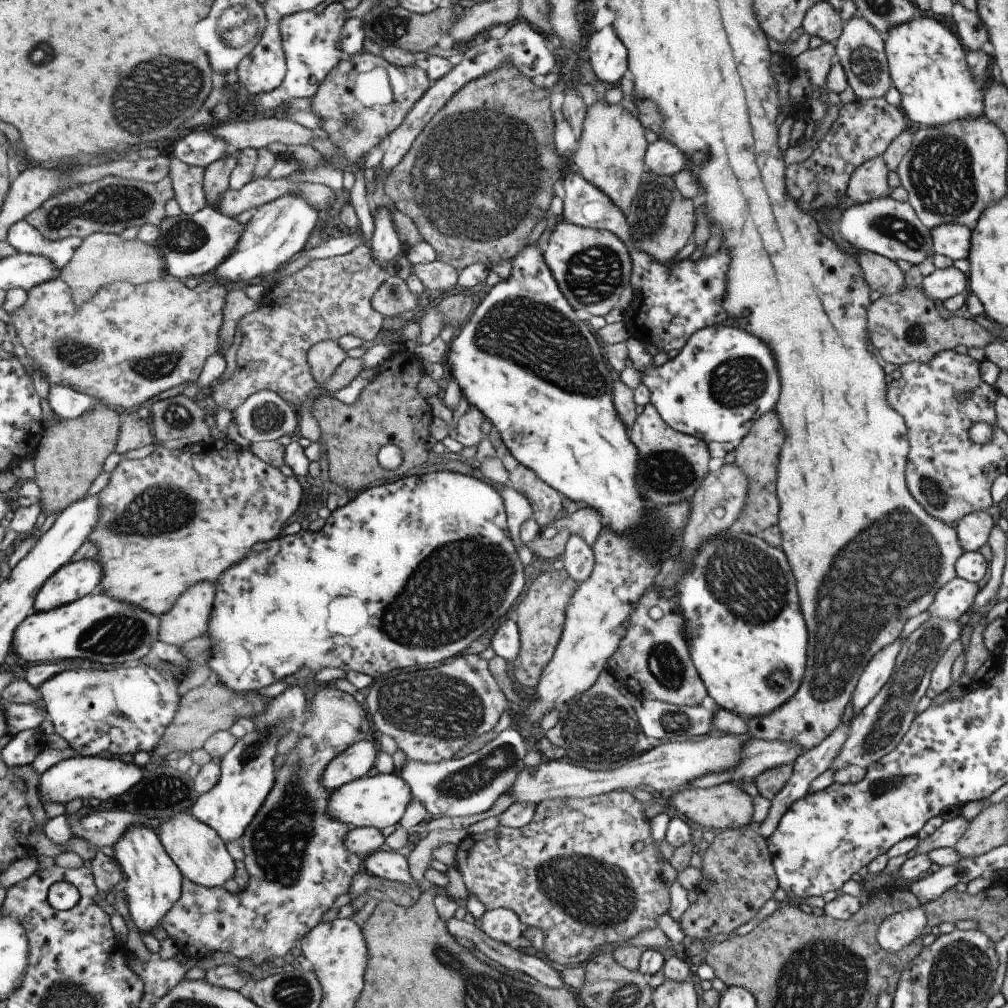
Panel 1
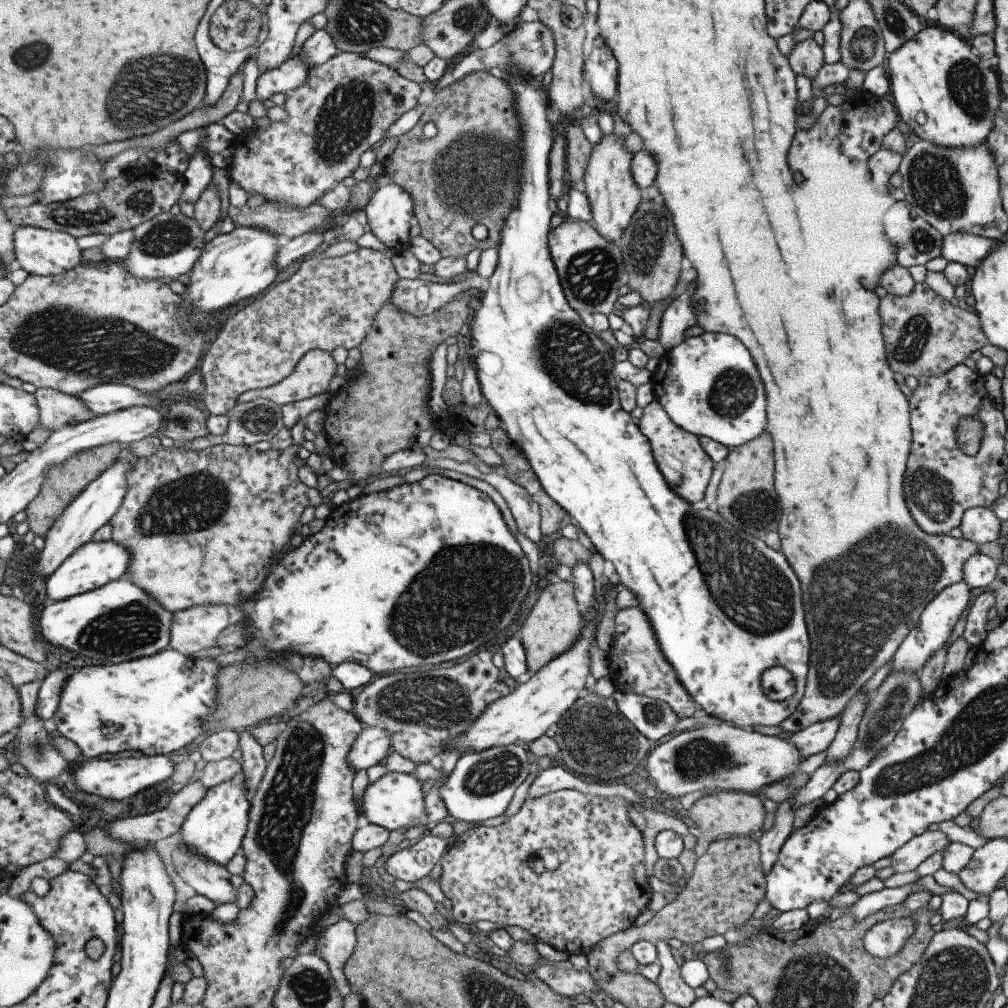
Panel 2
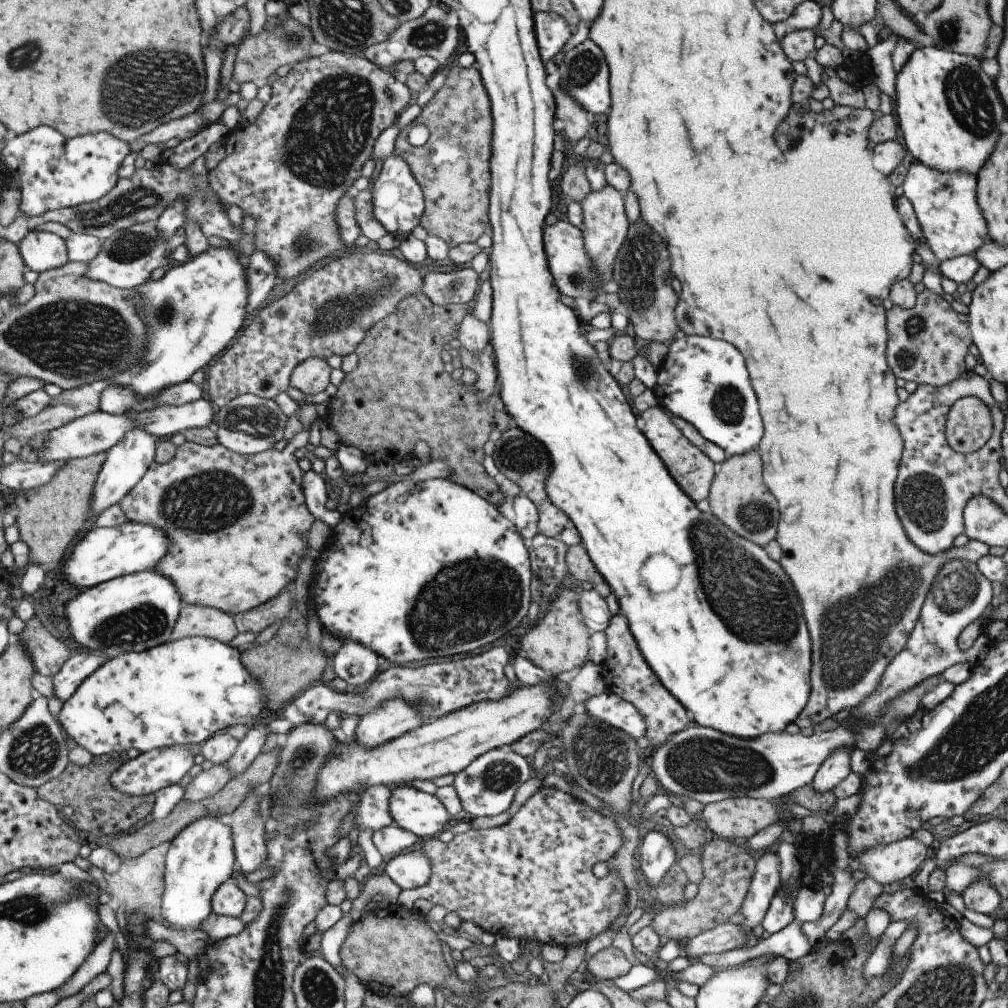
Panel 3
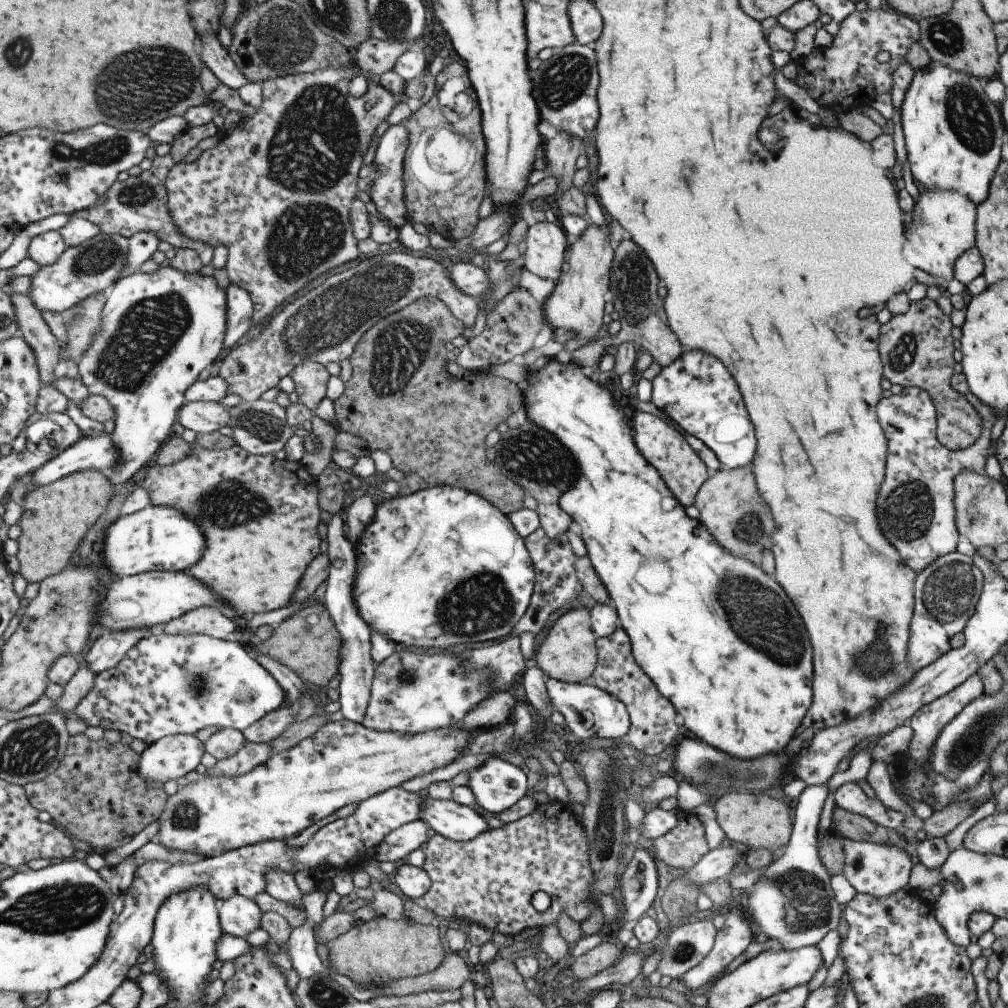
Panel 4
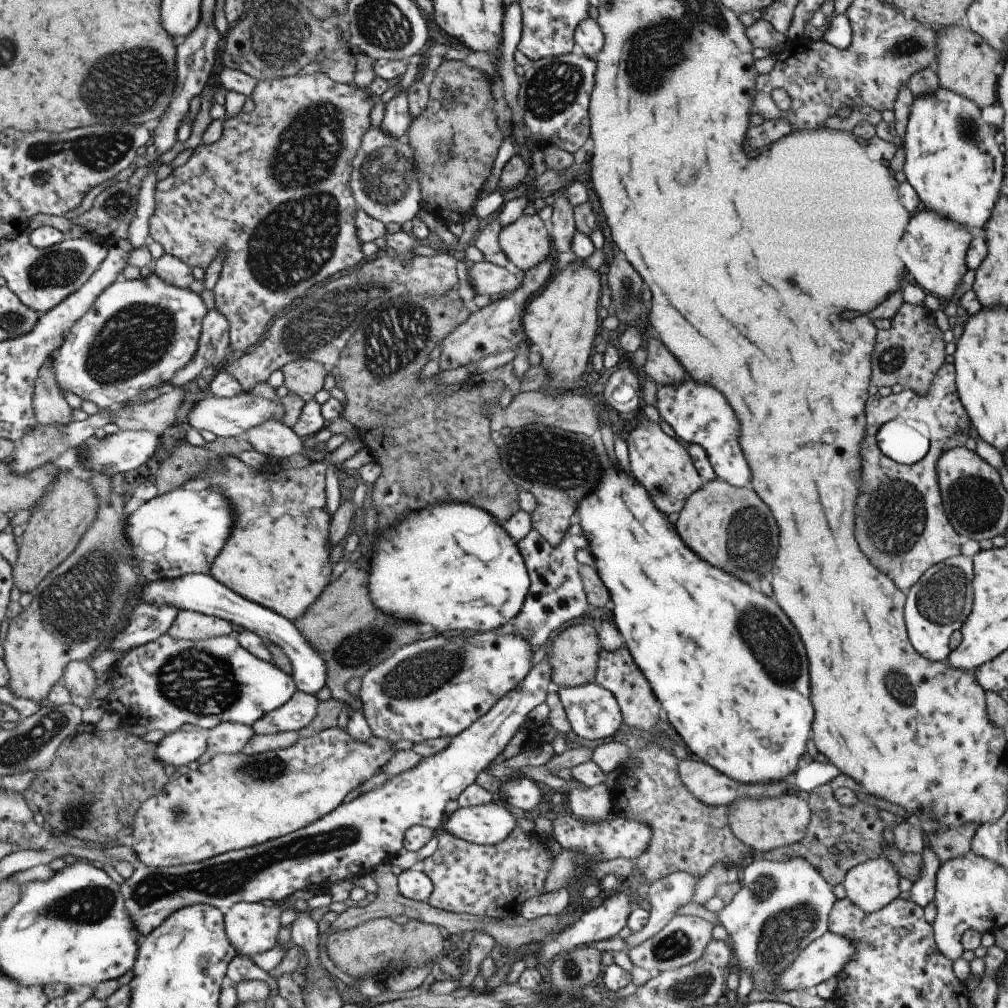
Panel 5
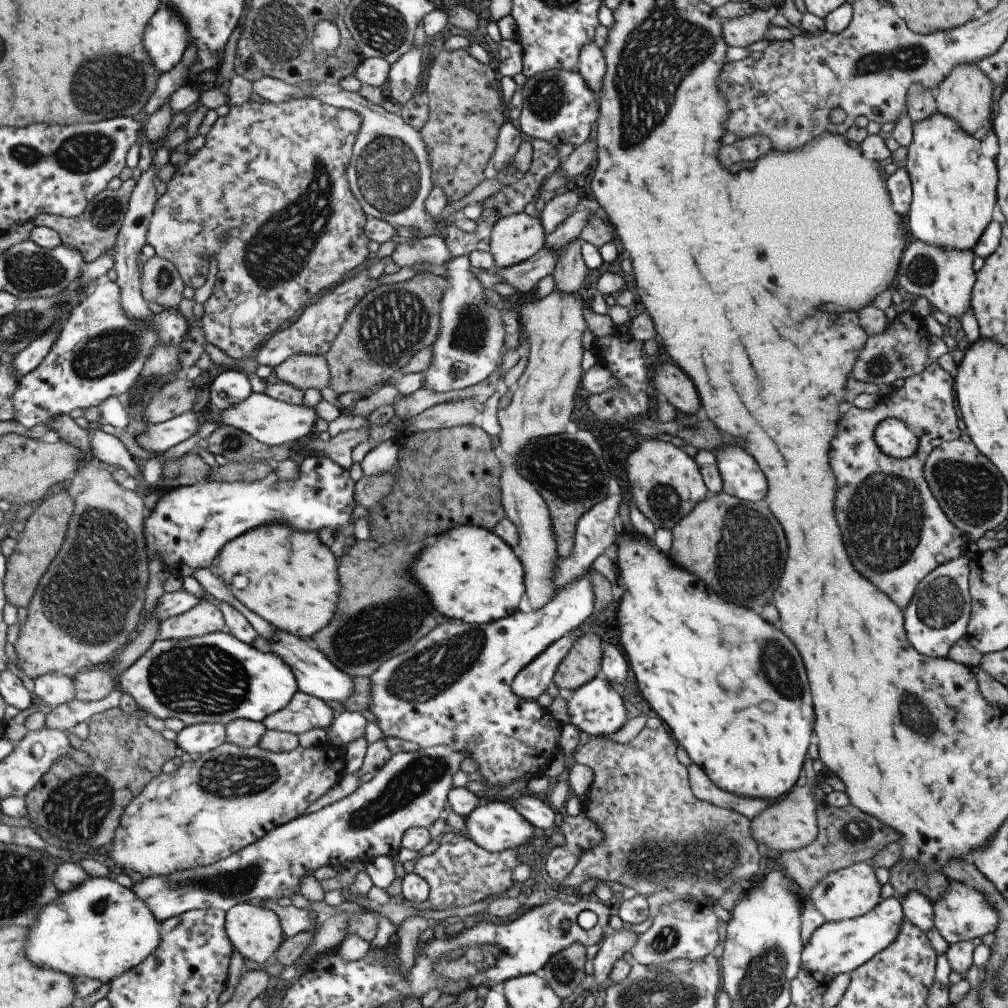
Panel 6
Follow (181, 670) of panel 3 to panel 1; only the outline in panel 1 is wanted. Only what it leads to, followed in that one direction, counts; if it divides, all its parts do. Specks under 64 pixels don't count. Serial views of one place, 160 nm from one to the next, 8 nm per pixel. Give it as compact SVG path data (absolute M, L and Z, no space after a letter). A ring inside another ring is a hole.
M141 660L141 664L131 668L122 665L113 670L76 669L51 675L47 682L40 686L39 692L44 700L47 719L54 726L54 732L59 734L77 755L83 757L100 755L117 758L121 754L134 754L137 751L145 751L151 755L154 746L161 743L166 726L172 721L179 700L179 681L150 664L151 662Z

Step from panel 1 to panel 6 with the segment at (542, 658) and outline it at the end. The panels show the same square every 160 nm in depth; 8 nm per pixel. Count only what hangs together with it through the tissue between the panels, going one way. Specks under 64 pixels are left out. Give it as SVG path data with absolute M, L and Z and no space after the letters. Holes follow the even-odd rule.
M593 632L580 634L555 669L552 681L557 688L575 690L600 675L602 648Z

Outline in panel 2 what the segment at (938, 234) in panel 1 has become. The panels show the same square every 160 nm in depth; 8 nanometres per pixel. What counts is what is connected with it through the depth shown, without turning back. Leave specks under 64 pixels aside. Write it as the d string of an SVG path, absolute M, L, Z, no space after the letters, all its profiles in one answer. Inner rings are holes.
M949 233L942 236L940 256L947 262L975 268L995 245L996 240L992 241L974 234Z

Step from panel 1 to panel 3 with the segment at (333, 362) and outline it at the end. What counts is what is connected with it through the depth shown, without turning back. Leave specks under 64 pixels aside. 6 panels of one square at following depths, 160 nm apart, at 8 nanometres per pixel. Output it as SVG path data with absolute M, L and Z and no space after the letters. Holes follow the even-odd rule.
M317 357L300 362L288 378L288 386L302 392L305 397L325 390L329 382L330 368L325 359Z

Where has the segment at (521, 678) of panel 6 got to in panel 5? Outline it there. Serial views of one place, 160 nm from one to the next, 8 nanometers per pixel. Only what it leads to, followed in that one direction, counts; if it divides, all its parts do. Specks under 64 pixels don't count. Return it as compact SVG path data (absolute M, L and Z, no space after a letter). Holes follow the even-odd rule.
M545 657L539 664L530 668L529 673L519 685L507 692L483 716L476 718L465 730L453 736L447 748L423 759L409 771L395 775L389 782L373 788L364 796L355 798L348 804L340 804L335 810L315 819L311 824L280 836L279 838L244 849L227 851L212 856L198 863L187 863L169 867L145 866L137 861L131 876L122 879L119 885L124 905L140 939L145 938L167 916L178 908L195 903L214 906L222 914L238 902L257 903L260 900L274 902L291 896L297 890L313 890L315 887L327 886L332 882L351 880L354 876L373 870L379 863L387 863L402 847L403 833L406 828L421 825L435 830L441 825L445 816L443 809L447 802L456 800L459 793L474 782L475 776L483 771L487 764L493 762L509 740L517 733L519 726L525 723L527 714L535 706L545 701L547 684L550 681L550 665Z

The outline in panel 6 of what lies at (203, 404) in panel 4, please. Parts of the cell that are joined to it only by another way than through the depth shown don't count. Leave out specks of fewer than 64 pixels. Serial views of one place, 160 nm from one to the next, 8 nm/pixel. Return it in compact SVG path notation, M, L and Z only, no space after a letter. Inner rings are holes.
M249 393L236 405L228 406L222 411L207 405L202 412L202 421L217 422L219 426L239 429L251 438L269 446L289 445L305 438L318 417L314 408L292 405L269 398L265 393Z

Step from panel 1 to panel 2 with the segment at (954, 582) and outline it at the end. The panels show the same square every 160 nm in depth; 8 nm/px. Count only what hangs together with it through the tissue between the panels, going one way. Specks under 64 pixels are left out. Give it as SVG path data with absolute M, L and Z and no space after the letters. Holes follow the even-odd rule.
M961 580L955 584L945 587L940 590L925 606L923 612L918 618L917 624L909 629L897 650L893 653L891 658L891 671L898 671L901 669L911 669L915 671L918 676L925 661L934 653L934 651L941 647L941 645L949 638L951 628L957 620L963 609L969 603L970 588Z

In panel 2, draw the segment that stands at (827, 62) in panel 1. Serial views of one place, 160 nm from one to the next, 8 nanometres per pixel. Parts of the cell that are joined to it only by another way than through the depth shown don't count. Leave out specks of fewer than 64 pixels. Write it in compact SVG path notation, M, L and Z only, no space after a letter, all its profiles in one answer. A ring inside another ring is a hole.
M814 39L797 43L786 59L795 76L805 76L810 81L817 76L819 68L825 63L822 48Z

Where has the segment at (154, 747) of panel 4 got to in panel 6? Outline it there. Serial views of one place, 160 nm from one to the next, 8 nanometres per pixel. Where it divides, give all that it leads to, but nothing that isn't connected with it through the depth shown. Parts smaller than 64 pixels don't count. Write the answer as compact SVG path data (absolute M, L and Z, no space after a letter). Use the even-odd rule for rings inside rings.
M199 723L178 730L174 744L187 754L203 754L213 750L225 740L224 725Z

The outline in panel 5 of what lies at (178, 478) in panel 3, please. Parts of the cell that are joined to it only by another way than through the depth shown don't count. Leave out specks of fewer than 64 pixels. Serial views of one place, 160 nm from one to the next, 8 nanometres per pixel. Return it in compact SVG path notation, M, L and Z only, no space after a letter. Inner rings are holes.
M361 439L344 441L333 454L324 456L322 462L311 462L310 466L300 469L283 469L281 472L266 470L265 465L250 467L245 465L237 455L231 453L217 454L219 464L211 466L209 461L205 464L202 473L192 476L188 485L199 489L214 489L218 491L230 505L230 510L235 514L235 524L231 528L227 542L223 544L213 562L209 565L209 574L231 589L235 594L259 606L268 608L293 621L299 618L299 614L319 596L319 592L327 586L331 564L327 558L327 535L330 515L325 507L325 467L329 463L340 466L349 456L353 456L364 444Z

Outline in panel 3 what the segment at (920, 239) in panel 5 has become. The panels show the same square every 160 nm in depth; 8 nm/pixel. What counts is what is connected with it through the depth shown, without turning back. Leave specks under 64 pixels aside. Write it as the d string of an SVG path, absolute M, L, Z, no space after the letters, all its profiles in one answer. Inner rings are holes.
M907 159L905 165L907 172L901 184L902 195L910 200L923 231L925 245L936 260L941 262L973 254L988 234L985 217L976 201L976 174L963 171L942 173L912 159Z

